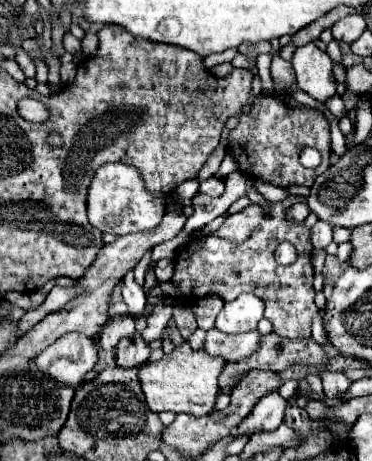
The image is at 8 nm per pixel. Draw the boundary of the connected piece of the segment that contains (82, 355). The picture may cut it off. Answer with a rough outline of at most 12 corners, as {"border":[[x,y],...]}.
{"border":[[70,332],[36,356],[54,382],[78,388],[98,360],[92,338]]}

